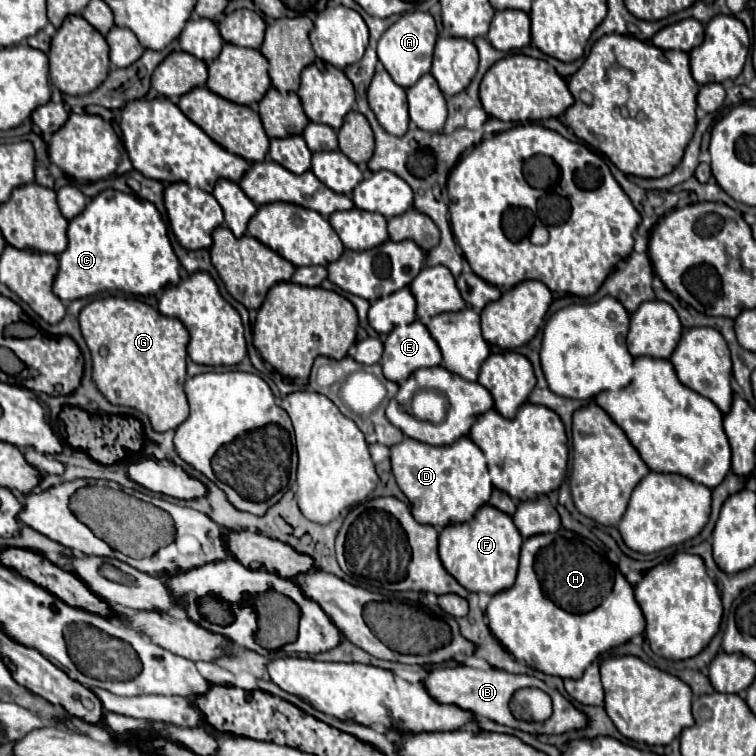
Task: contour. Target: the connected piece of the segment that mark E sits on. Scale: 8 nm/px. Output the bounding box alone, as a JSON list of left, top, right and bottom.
[381,321,441,381]

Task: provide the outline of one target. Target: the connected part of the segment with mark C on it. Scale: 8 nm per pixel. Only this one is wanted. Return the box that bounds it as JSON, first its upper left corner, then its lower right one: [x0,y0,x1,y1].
[53,189,179,299]

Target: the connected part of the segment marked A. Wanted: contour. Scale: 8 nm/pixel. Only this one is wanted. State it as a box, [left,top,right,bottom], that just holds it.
[377,11,437,89]

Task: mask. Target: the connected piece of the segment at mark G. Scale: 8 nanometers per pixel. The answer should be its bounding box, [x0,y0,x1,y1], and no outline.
[79,295,189,431]

